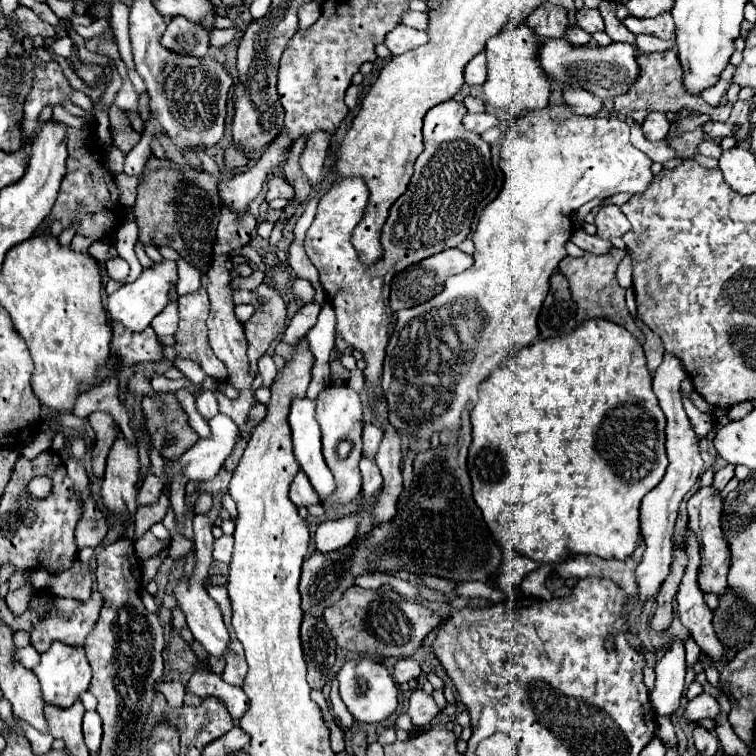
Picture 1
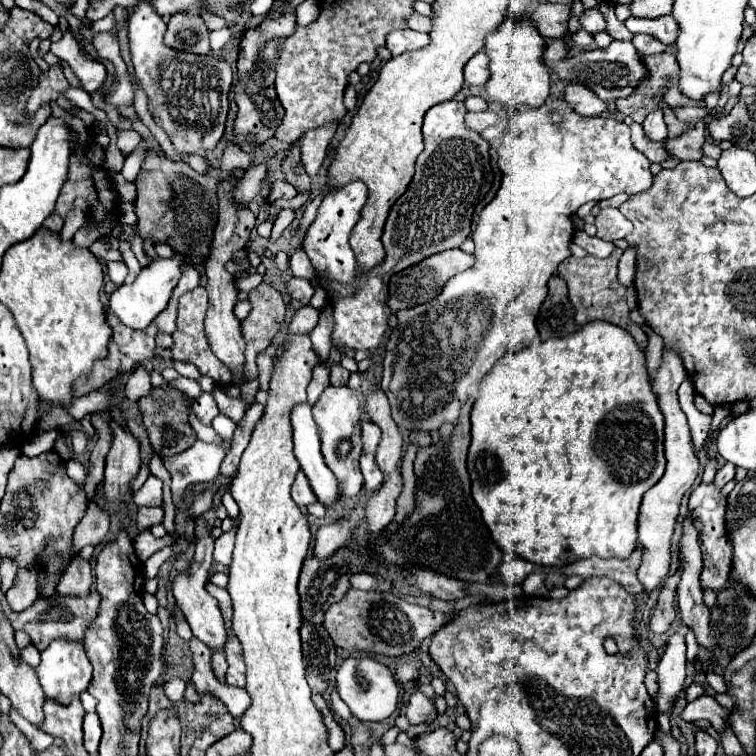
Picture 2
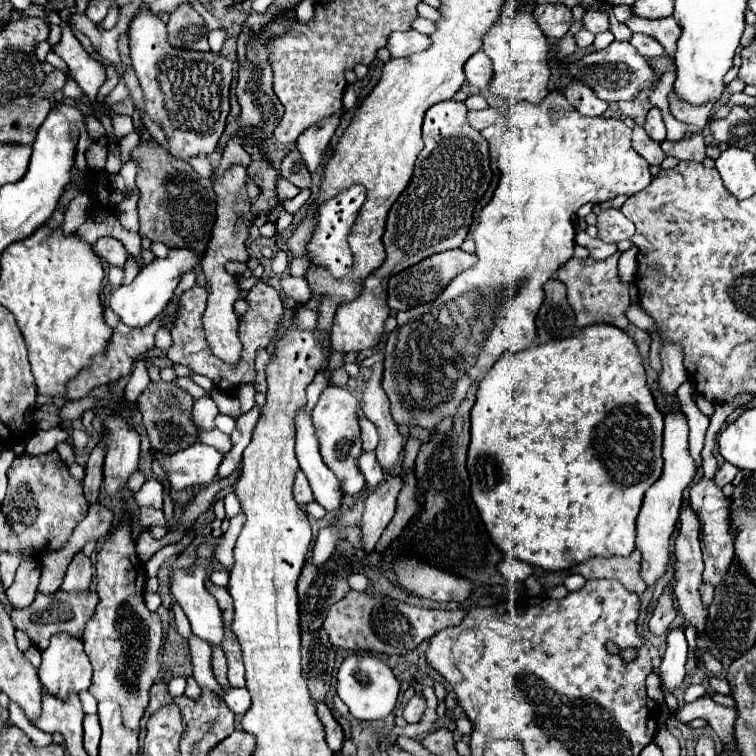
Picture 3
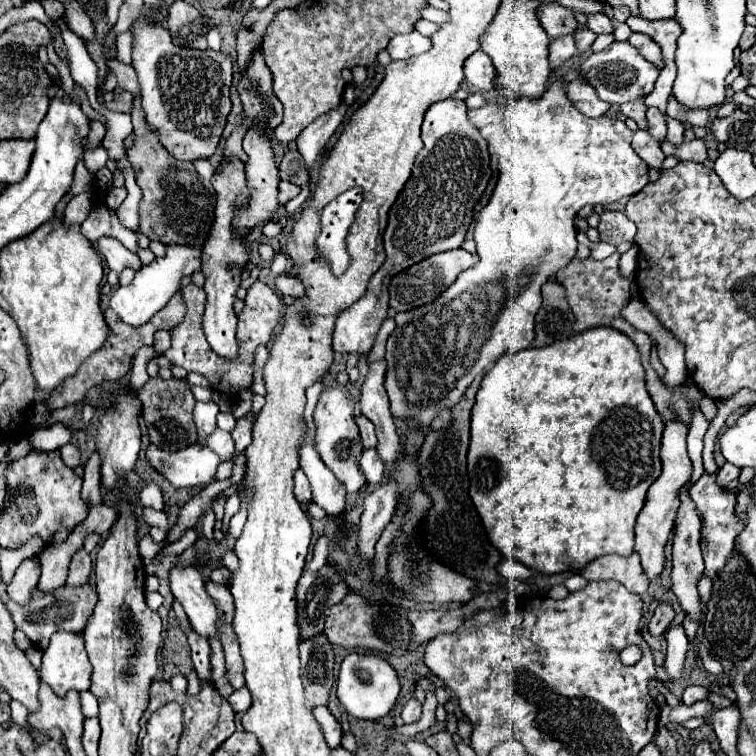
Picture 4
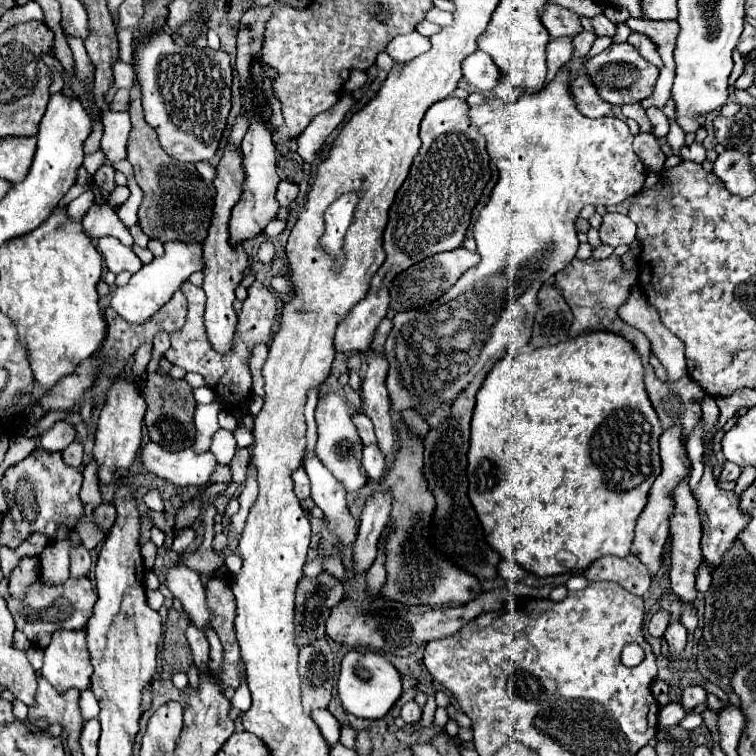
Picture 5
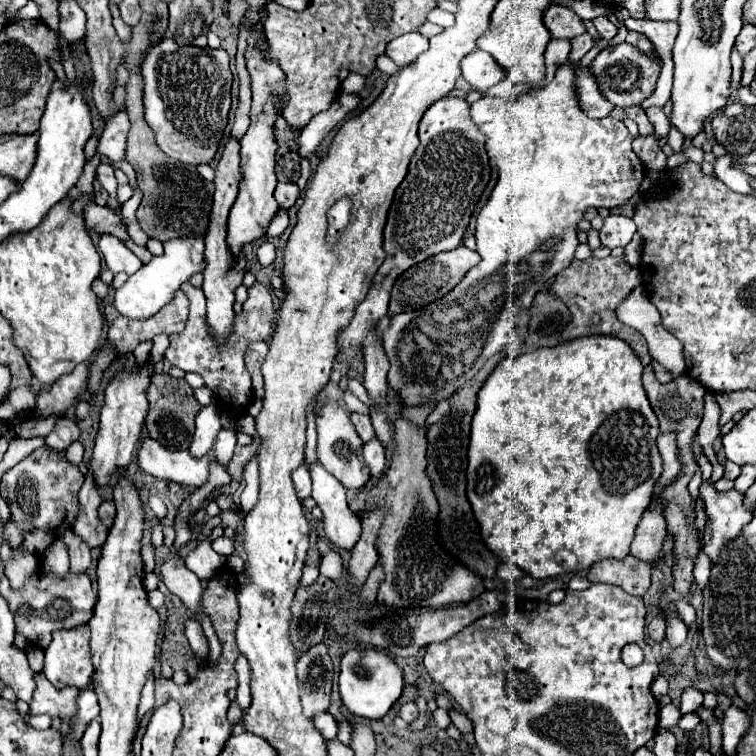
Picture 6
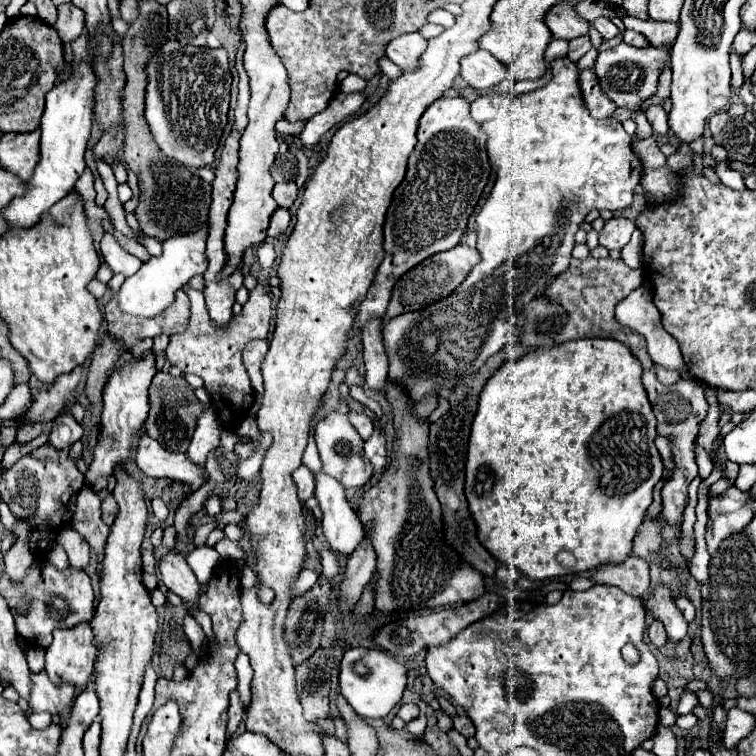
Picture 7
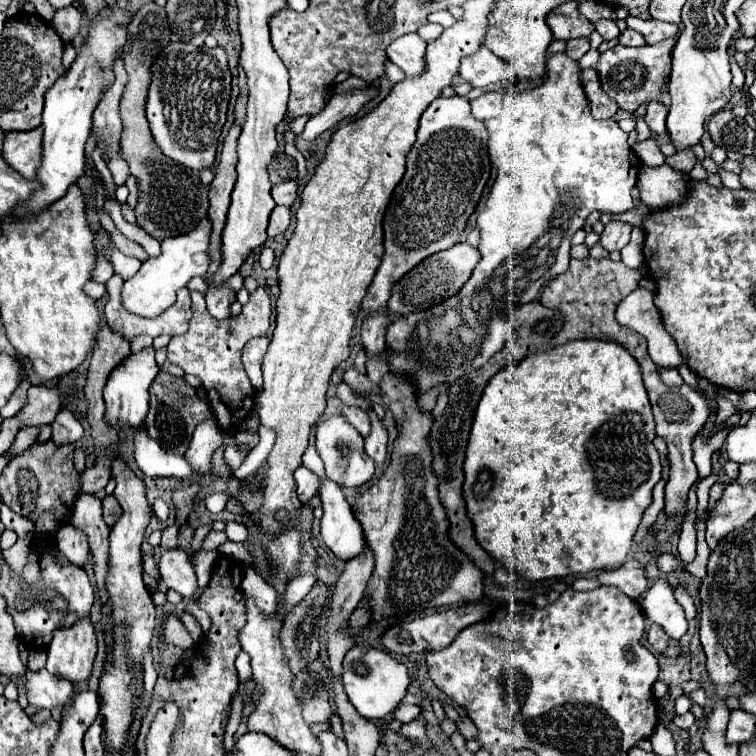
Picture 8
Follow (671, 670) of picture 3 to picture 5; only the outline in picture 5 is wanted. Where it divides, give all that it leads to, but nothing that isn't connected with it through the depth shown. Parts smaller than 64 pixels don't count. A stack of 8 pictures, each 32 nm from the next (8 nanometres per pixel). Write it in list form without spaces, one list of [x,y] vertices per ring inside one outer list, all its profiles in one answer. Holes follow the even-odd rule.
[[[670,620],[664,638],[666,638],[666,642],[668,642],[668,646],[674,654],[680,654],[680,650],[686,646],[686,636],[688,636],[688,632],[686,632],[684,624],[676,622],[676,620]]]

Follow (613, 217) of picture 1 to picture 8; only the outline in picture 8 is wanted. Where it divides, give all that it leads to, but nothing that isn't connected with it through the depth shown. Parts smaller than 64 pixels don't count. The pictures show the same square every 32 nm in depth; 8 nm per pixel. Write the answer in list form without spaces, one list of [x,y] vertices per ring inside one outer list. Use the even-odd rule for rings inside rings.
[[[612,220],[610,224],[604,226],[604,232],[600,236],[600,244],[608,250],[608,252],[614,252],[614,250],[622,250],[628,242],[630,242],[630,224],[626,222],[618,222],[618,220]]]

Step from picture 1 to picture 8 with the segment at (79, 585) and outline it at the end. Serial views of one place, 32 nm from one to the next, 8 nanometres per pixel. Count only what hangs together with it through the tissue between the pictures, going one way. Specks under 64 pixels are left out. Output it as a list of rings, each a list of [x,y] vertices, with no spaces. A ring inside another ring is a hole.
[[[66,524],[56,532],[56,546],[62,554],[66,554],[68,562],[76,566],[84,566],[88,562],[88,540],[84,538],[84,532],[74,528],[72,524]]]

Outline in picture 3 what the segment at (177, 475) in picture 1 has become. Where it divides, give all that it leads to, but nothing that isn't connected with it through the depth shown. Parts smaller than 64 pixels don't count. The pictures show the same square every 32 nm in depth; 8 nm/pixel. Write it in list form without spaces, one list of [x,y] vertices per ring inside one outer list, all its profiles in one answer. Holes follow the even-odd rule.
[[[218,415],[215,419],[215,427],[229,436],[232,434],[234,426],[236,426],[236,422],[232,416]],[[196,442],[186,450],[174,454],[164,454],[152,448],[150,456],[164,468],[174,490],[207,485],[216,477],[218,466],[222,462],[222,454],[202,442]]]

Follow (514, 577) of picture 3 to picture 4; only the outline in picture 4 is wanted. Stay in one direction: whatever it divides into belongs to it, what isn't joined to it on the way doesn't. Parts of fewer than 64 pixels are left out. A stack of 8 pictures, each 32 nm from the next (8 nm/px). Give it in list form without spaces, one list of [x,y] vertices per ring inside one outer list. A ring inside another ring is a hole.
[[[506,558],[506,560],[502,560],[498,564],[498,573],[506,580],[525,581],[526,578],[530,578],[532,570],[526,568],[524,564],[520,566],[520,562],[516,562],[516,560],[508,560]]]

